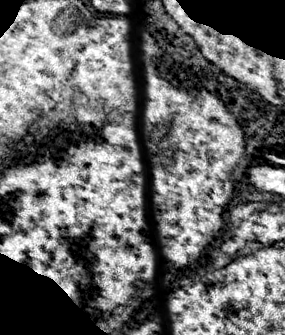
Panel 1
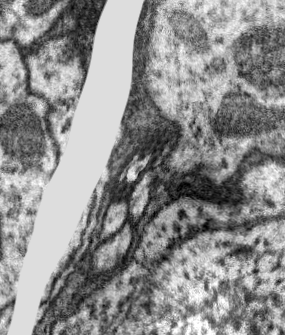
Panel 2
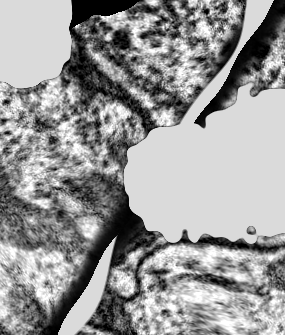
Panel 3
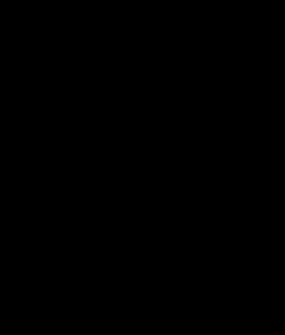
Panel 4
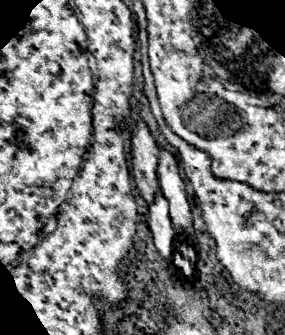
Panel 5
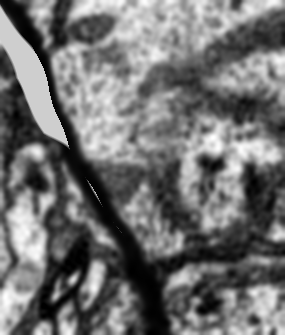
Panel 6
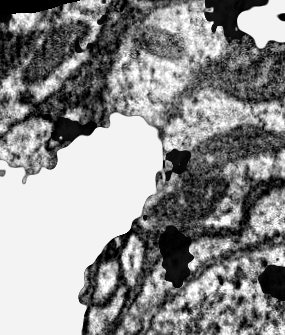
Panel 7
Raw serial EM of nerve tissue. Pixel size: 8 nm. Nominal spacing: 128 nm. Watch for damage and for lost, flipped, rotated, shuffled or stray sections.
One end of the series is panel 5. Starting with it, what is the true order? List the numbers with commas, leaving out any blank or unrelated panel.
5, 2, 7, 3, 6, 1

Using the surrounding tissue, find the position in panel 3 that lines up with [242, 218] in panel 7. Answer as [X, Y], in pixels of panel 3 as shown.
[113, 108]

